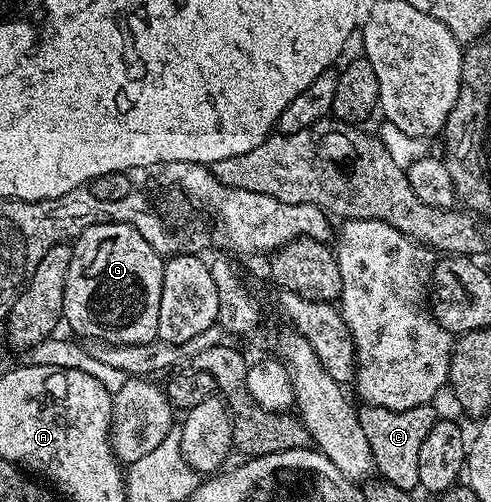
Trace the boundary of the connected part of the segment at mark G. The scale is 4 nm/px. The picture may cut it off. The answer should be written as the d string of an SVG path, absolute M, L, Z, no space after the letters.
M98 223L89 225L77 238L73 240L71 248L73 261L69 261L69 273L65 277L65 293L63 294L63 319L79 335L84 335L84 340L97 343L112 343L113 345L141 345L142 343L154 343L159 338L157 333L157 317L161 313L161 281L163 280L163 264L165 262L160 248L154 247L136 227L130 227L127 223Z

